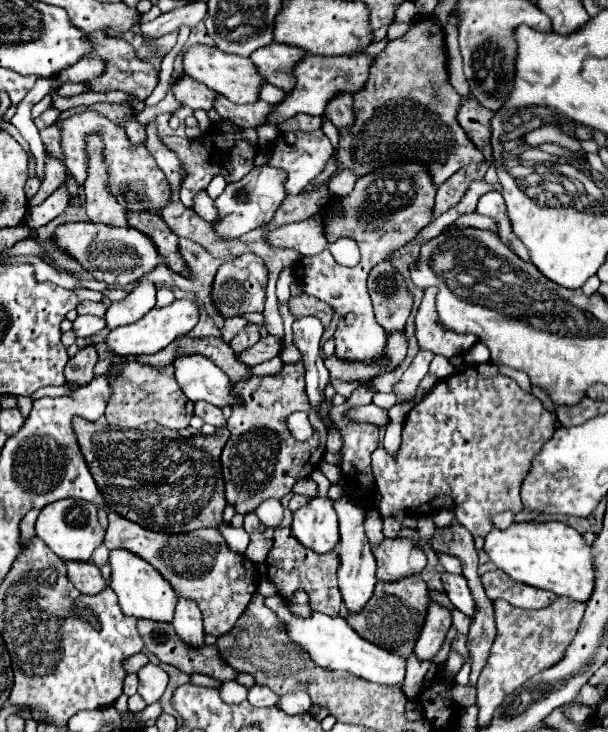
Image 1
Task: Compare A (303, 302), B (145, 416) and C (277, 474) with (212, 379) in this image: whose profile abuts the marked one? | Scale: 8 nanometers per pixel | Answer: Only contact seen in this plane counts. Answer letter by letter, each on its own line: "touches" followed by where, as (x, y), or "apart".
A: apart
B: touches (179, 385)
C: touches (233, 394)

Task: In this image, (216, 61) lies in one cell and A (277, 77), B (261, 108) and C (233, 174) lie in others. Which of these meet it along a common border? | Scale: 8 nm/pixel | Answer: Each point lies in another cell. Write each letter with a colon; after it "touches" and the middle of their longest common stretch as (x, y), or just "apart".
A: touches (256, 70)
B: touches (236, 101)
C: apart

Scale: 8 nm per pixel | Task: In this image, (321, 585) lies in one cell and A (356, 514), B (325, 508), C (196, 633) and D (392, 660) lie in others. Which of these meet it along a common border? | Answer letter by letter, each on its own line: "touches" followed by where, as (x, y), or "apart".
A: touches (336, 574)
B: touches (305, 546)
C: apart
D: touches (325, 613)

